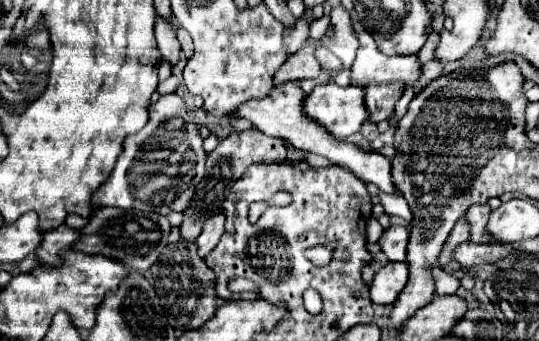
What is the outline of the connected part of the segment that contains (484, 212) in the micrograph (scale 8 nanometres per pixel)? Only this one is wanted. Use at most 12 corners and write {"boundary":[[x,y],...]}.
{"boundary":[[472,205],[466,219],[474,243],[492,243],[486,233],[490,207]]}

